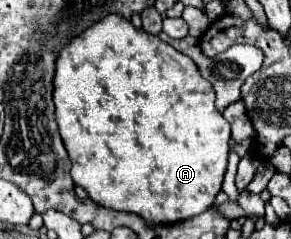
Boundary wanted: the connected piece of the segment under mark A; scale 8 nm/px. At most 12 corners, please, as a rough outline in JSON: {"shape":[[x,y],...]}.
{"shape":[[104,17],[58,55],[72,179],[204,213],[230,123],[190,57]]}

